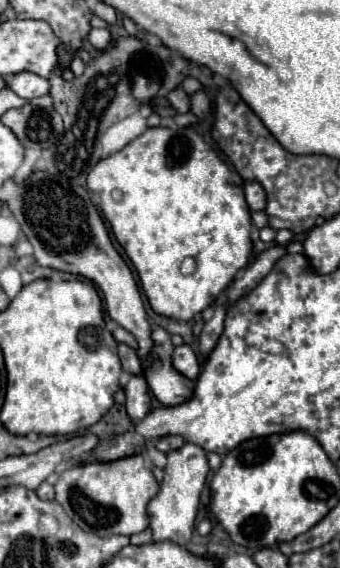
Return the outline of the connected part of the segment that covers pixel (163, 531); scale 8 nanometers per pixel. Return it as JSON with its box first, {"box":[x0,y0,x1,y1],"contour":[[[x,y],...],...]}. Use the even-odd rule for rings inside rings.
{"box":[147,444,209,546],"contour":[[[185,444],[181,450],[175,450],[173,454],[167,454],[167,466],[165,466],[165,478],[161,482],[161,488],[157,496],[151,498],[147,504],[149,514],[149,528],[153,532],[153,542],[171,540],[181,546],[185,546],[191,540],[199,496],[205,486],[209,474],[209,464],[205,458],[205,450],[193,444]]]}

